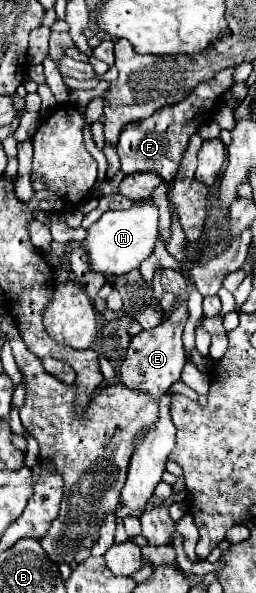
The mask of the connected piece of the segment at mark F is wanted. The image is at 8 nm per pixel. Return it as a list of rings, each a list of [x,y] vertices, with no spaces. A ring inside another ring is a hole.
[[[233,66],[225,68],[223,72],[215,74],[209,82],[199,84],[179,104],[165,106],[159,112],[155,112],[153,116],[141,120],[141,122],[127,124],[127,128],[123,128],[123,136],[119,136],[119,144],[117,144],[117,152],[119,152],[119,158],[121,158],[121,170],[125,174],[157,172],[163,178],[163,182],[169,184],[177,176],[181,154],[185,152],[185,148],[189,144],[189,138],[193,134],[197,134],[205,114],[211,112],[211,108],[215,108],[219,104],[221,96],[227,90],[231,90],[233,74],[235,74]]]

